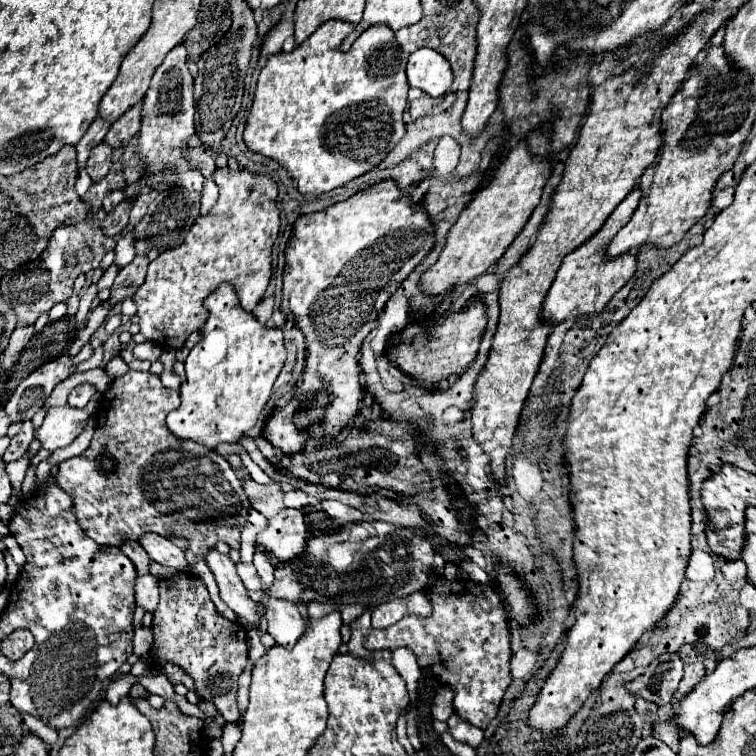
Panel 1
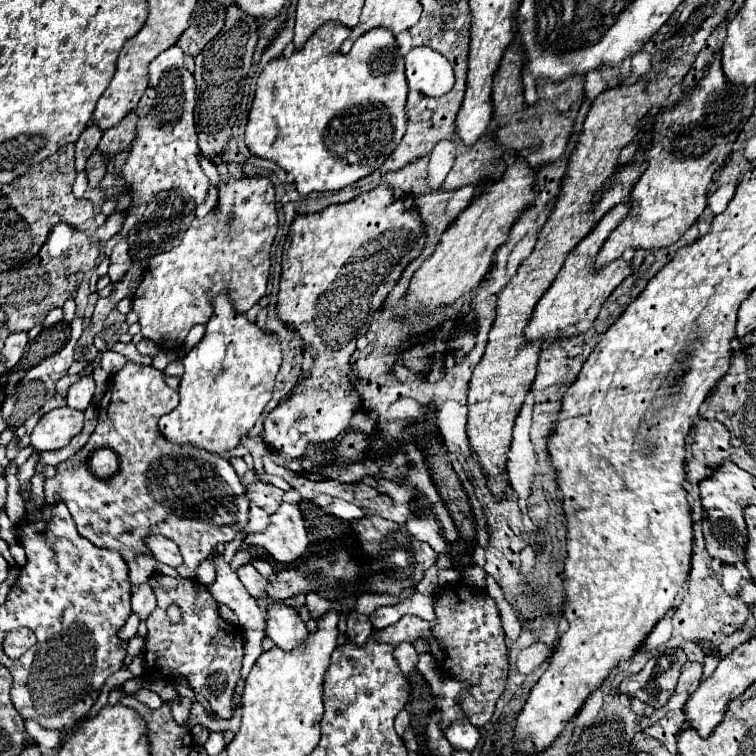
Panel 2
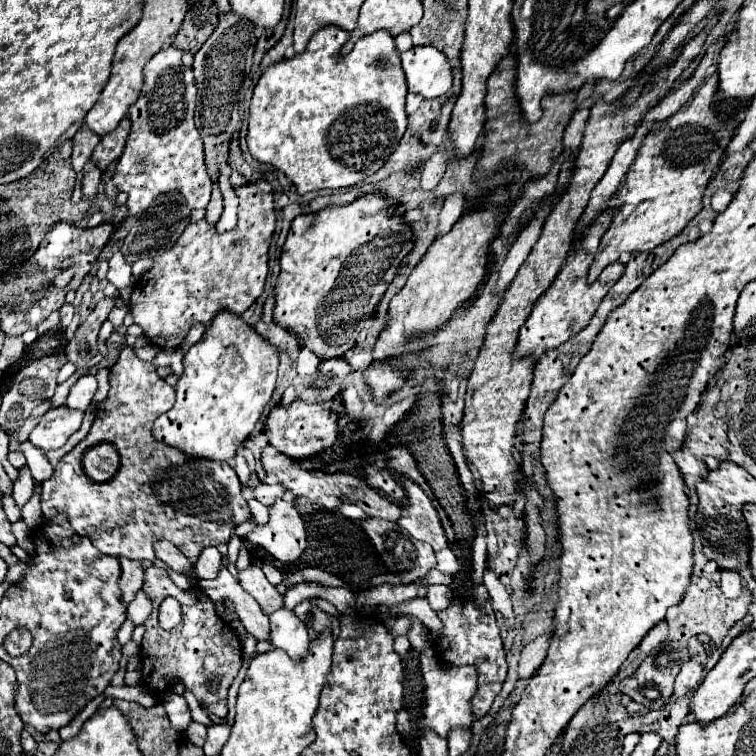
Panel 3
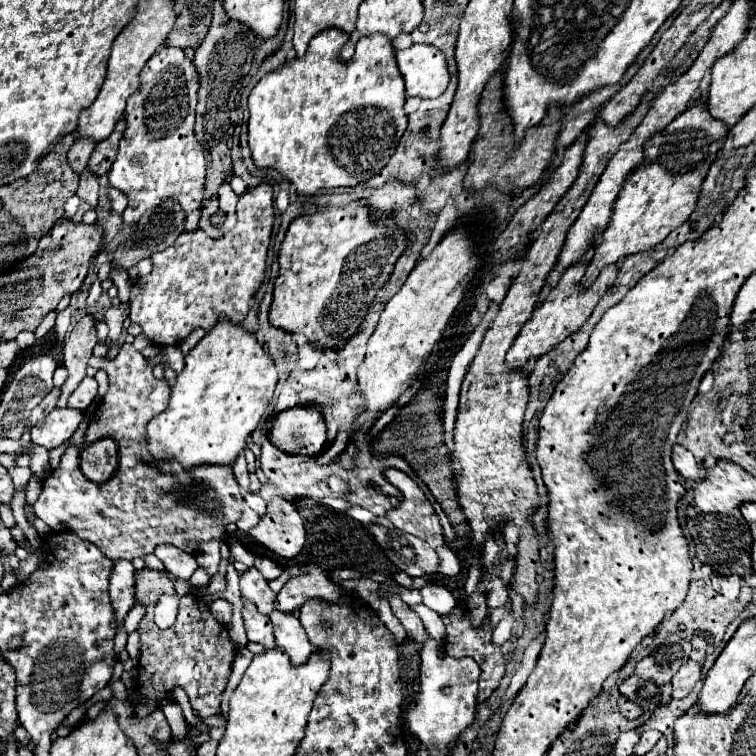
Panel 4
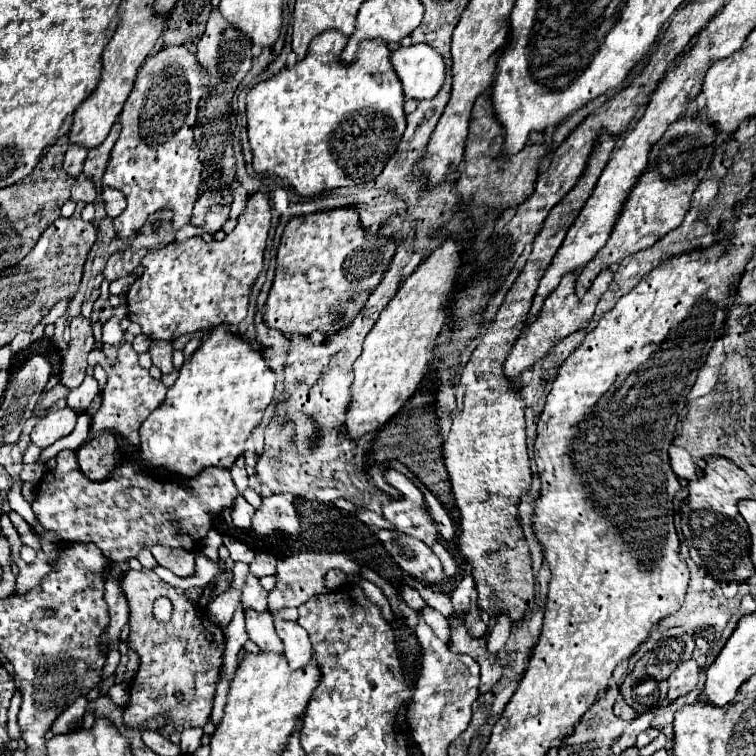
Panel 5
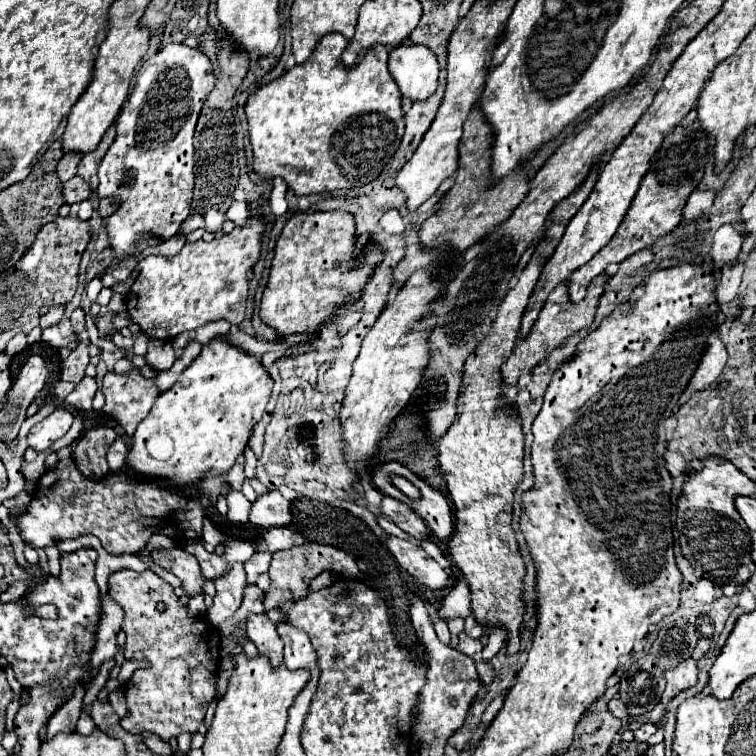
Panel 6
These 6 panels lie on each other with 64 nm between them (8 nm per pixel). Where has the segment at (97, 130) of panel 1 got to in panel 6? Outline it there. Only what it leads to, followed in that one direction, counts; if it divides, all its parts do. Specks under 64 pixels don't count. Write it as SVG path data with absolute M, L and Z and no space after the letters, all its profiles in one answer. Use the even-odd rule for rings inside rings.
M66 154L66 156L62 156L60 158L60 162L58 162L58 166L56 166L56 174L58 174L58 180L64 184L64 182L68 182L74 174L76 174L76 166L78 166L78 162L80 162L80 154Z

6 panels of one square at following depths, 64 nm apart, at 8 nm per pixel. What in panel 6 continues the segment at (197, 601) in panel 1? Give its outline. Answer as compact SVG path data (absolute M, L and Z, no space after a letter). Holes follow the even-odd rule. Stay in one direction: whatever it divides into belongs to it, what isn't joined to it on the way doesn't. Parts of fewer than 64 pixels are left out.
M118 570L110 576L108 588L110 598L124 610L122 630L126 632L126 660L150 660L148 670L134 670L132 678L124 684L128 716L120 720L122 728L132 734L152 732L164 742L178 738L182 732L196 732L208 702L216 694L220 664L220 636L216 628L202 618L188 616L186 606L180 606L172 586L152 570ZM158 602L166 604L164 612L156 610Z

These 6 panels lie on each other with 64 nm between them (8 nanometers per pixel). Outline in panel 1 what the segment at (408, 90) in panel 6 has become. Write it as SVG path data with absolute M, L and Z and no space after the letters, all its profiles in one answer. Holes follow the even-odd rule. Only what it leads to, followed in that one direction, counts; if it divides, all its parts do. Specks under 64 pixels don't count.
M418 48L408 58L408 84L428 96L442 96L452 86L452 70L442 54L432 48Z

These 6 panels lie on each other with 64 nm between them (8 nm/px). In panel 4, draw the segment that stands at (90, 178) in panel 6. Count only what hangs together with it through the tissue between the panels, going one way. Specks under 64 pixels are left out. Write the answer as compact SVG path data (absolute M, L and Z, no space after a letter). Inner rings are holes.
M118 120L118 124L114 126L112 134L110 134L106 140L102 140L102 142L96 144L96 150L92 152L92 162L88 164L88 170L90 170L92 174L102 176L102 174L106 174L106 172L110 170L110 166L112 166L112 162L114 162L114 158L116 158L118 140L122 138L124 128L126 128L126 122L124 122L124 120Z

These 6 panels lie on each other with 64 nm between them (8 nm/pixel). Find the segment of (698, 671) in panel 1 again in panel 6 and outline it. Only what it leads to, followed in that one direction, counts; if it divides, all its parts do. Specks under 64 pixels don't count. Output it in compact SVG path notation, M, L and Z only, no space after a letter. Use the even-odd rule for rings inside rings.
M688 658L688 660L680 662L676 668L668 670L664 676L666 676L666 690L662 694L662 704L666 706L678 692L696 684L698 668L696 668L696 662L692 658Z

